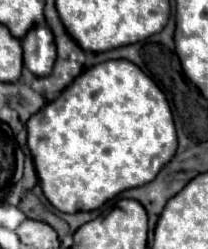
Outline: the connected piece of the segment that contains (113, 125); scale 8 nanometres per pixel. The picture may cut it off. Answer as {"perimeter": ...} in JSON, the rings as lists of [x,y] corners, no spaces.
{"perimeter":[[[105,61],[83,71],[55,101],[27,121],[27,141],[39,185],[49,203],[63,213],[99,209],[121,191],[151,183],[175,155],[175,123],[163,91],[131,61]]]}

